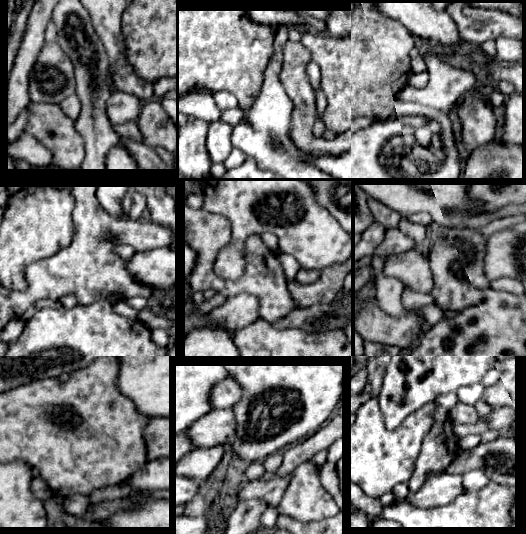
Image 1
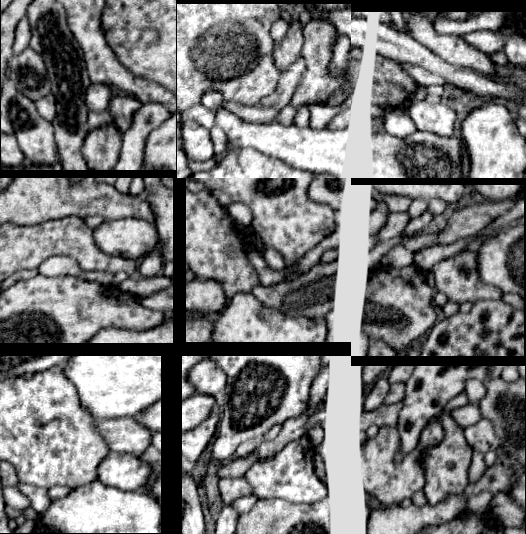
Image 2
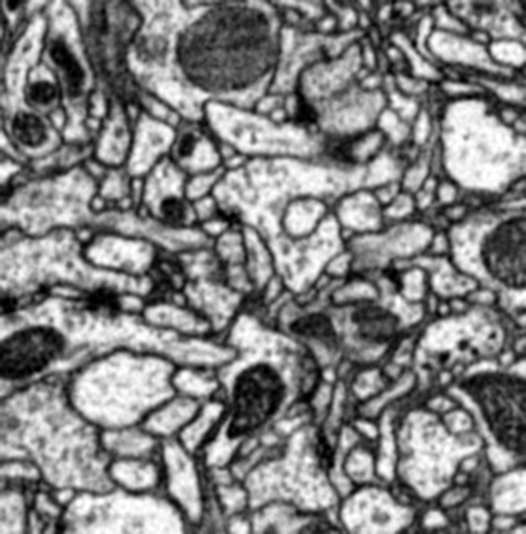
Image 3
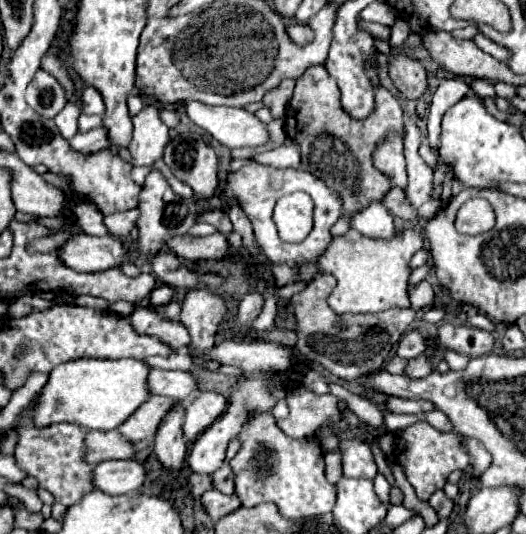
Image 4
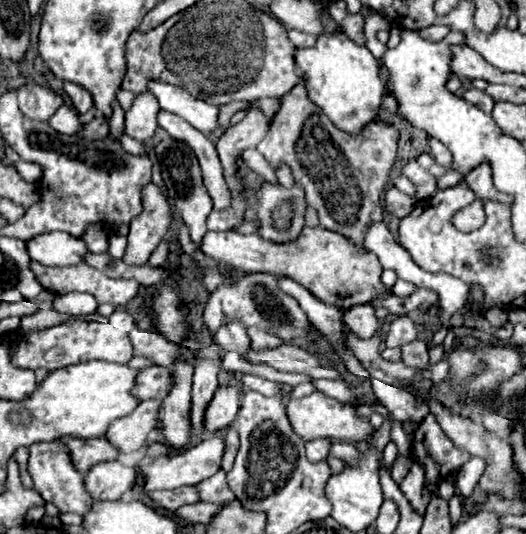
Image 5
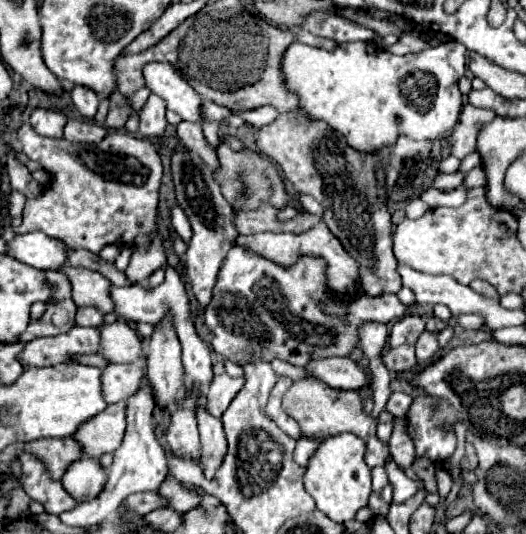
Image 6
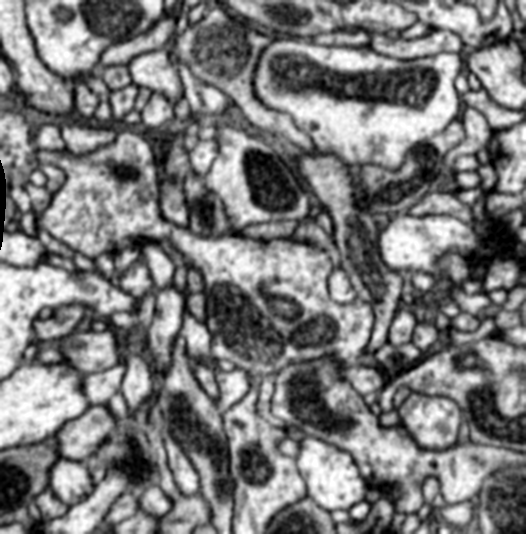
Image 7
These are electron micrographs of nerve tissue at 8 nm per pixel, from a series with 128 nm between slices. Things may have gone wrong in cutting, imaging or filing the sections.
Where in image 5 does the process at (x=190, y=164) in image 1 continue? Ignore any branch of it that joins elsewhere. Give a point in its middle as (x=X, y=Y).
(x=146, y=230)

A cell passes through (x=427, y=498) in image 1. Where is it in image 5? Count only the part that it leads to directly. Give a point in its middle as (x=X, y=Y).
(x=357, y=497)

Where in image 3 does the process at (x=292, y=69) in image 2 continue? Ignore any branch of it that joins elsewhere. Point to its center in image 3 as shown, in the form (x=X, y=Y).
(x=266, y=106)

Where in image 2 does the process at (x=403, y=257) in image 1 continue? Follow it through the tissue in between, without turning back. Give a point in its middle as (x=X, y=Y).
(x=396, y=305)

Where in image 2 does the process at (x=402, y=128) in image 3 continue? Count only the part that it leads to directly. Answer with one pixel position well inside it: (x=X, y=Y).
(x=400, y=124)

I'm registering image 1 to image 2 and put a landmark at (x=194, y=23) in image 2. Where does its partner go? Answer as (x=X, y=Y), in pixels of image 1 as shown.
(x=203, y=39)

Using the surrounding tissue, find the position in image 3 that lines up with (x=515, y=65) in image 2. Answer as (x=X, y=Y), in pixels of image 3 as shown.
(x=504, y=53)

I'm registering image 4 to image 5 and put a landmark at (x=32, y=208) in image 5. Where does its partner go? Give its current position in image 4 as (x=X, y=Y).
(x=42, y=211)

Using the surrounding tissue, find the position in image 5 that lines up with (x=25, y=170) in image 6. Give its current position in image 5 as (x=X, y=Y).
(x=15, y=167)

